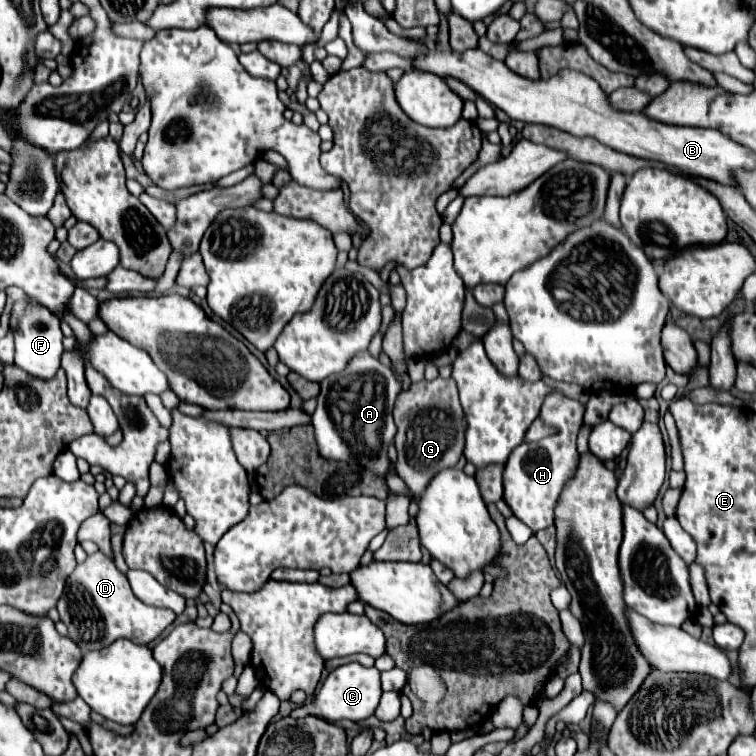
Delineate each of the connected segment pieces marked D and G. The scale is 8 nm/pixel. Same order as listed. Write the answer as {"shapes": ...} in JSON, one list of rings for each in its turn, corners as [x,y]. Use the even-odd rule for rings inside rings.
{"shapes":[[[[103,552],[87,556],[87,560],[73,570],[57,604],[57,610],[61,622],[69,628],[69,638],[83,652],[101,650],[119,638],[127,638],[137,644],[149,644],[175,620],[173,610],[149,606],[135,598],[127,576],[119,572],[113,560],[107,558]]],[[[441,378],[431,382],[421,380],[411,384],[399,394],[393,416],[397,422],[397,472],[417,498],[417,494],[421,494],[421,490],[427,486],[429,478],[437,474],[437,470],[455,466],[463,454],[465,416],[459,404],[457,386],[453,378]]]]}

